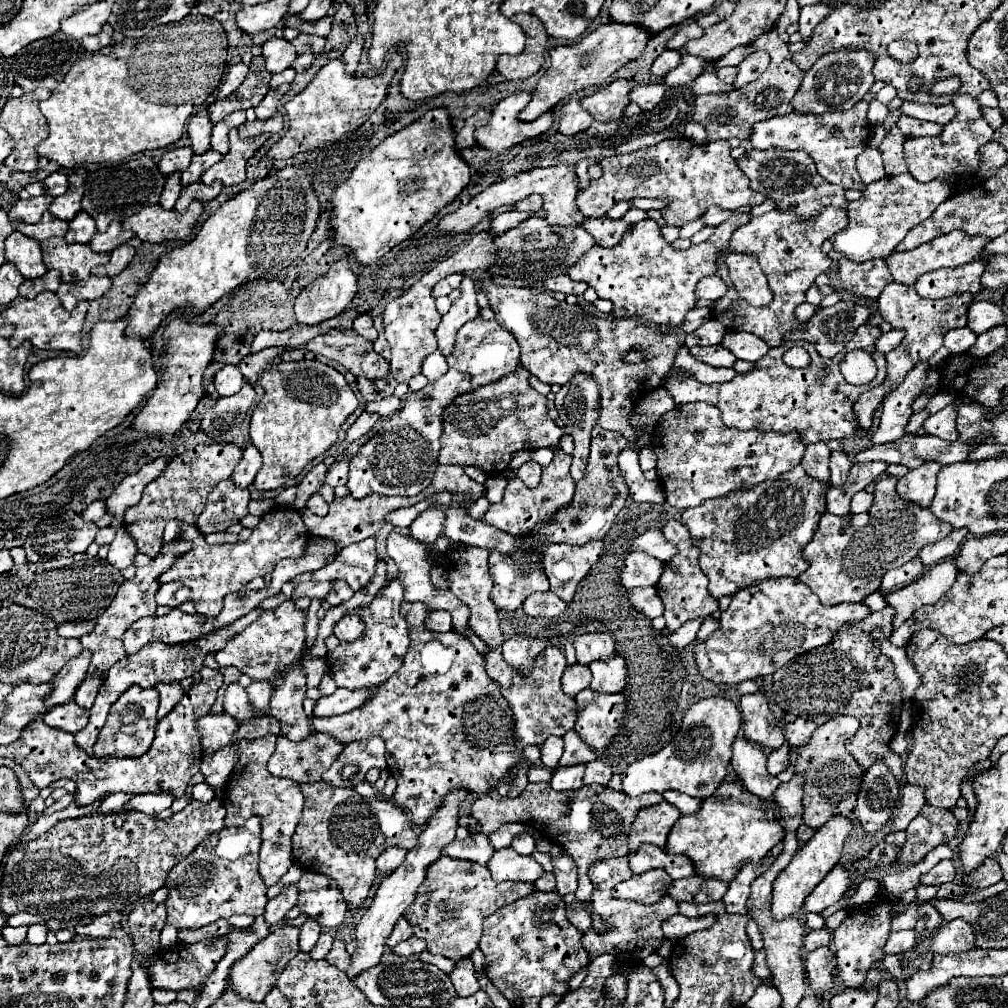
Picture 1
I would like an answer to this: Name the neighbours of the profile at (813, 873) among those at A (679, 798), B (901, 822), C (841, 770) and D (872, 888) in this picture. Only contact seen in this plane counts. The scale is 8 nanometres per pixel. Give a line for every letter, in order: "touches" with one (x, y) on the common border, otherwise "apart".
A: apart
B: apart
C: touches (833, 816)
D: apart

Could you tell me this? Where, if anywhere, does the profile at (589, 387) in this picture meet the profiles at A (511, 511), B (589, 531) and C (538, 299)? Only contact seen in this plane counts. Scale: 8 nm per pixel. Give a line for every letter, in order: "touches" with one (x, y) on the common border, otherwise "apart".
A: touches (569, 471)
B: touches (588, 454)
C: touches (595, 385)

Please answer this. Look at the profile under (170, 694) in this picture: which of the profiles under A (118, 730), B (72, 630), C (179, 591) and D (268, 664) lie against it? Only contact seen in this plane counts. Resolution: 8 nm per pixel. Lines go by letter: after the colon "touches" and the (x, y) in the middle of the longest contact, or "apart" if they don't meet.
A: touches (158, 703)
B: apart
C: apart
D: apart

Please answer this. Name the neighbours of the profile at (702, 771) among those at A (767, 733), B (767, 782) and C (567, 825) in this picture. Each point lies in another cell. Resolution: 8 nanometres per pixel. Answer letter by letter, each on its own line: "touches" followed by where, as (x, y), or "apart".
A: touches (741, 718)
B: touches (731, 749)
C: touches (640, 794)

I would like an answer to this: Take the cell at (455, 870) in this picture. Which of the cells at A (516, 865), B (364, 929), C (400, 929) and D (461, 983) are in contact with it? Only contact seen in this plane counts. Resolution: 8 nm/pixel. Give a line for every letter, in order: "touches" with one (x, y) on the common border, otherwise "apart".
A: touches (506, 879)
B: touches (421, 884)
C: touches (410, 924)
D: touches (463, 960)

